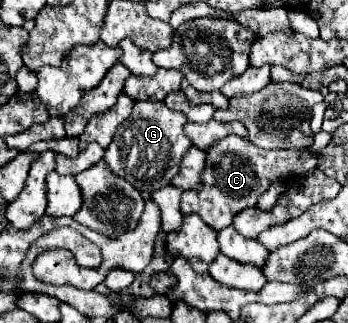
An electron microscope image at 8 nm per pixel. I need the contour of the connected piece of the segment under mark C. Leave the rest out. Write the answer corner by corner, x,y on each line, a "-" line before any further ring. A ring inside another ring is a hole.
226,136
224,140
214,144
206,154
206,168
202,172
202,190
200,192
186,190
182,194
180,210
184,216
198,214
210,228
220,232
222,228
232,224
232,218
238,212
256,206
258,196
264,190
268,190
272,180
278,180
280,176
296,178
314,168
316,168
316,156
312,150
262,150
240,136

